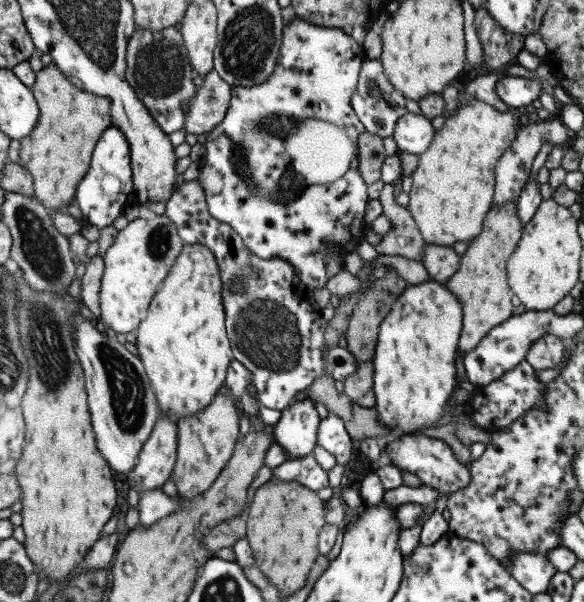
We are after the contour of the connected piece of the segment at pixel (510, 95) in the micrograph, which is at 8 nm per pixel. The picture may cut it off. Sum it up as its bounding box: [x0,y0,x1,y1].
[494,76,542,108]

